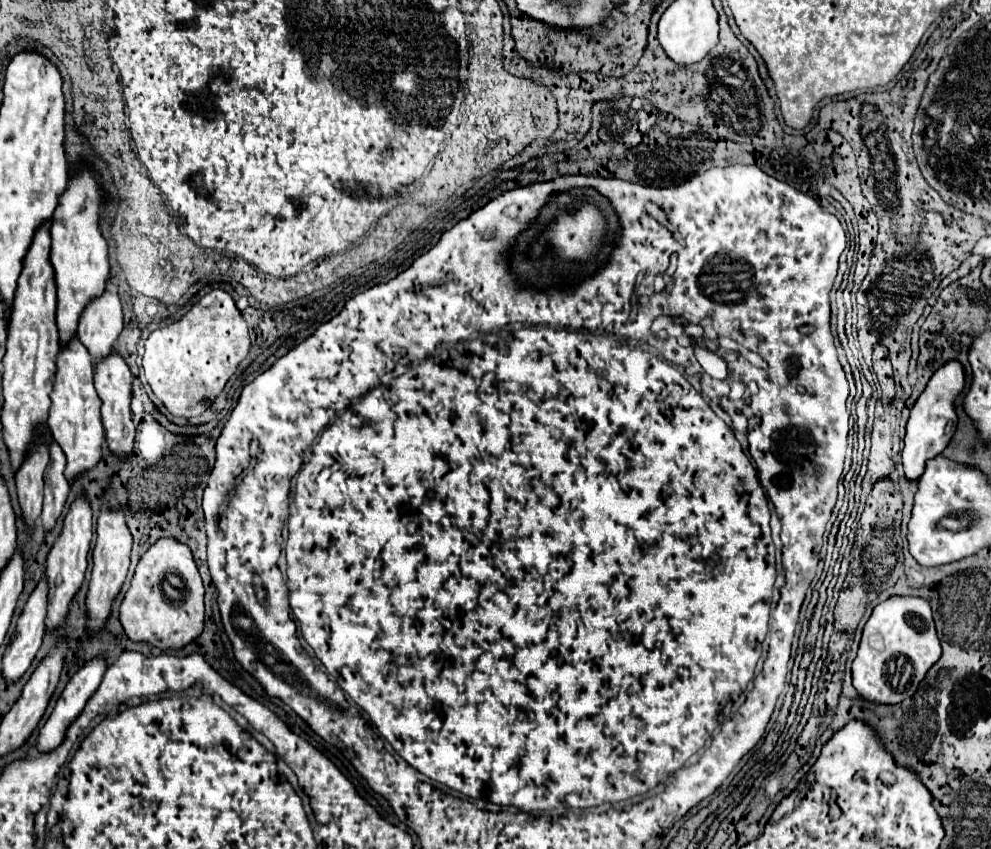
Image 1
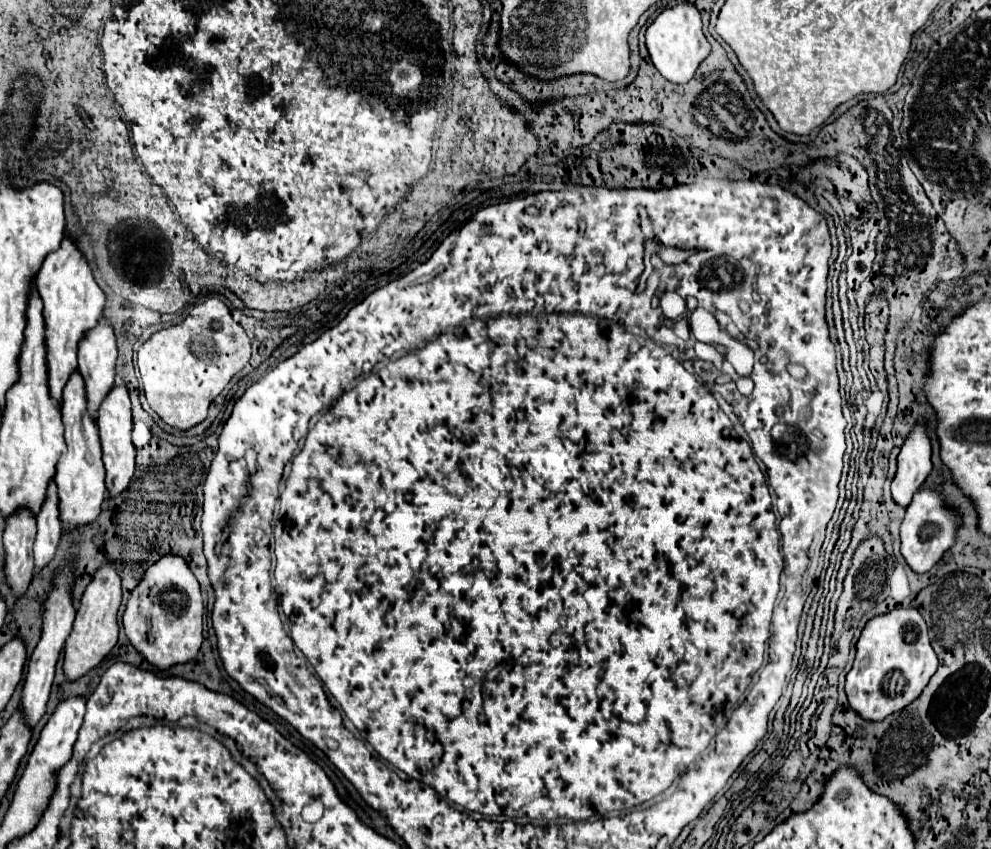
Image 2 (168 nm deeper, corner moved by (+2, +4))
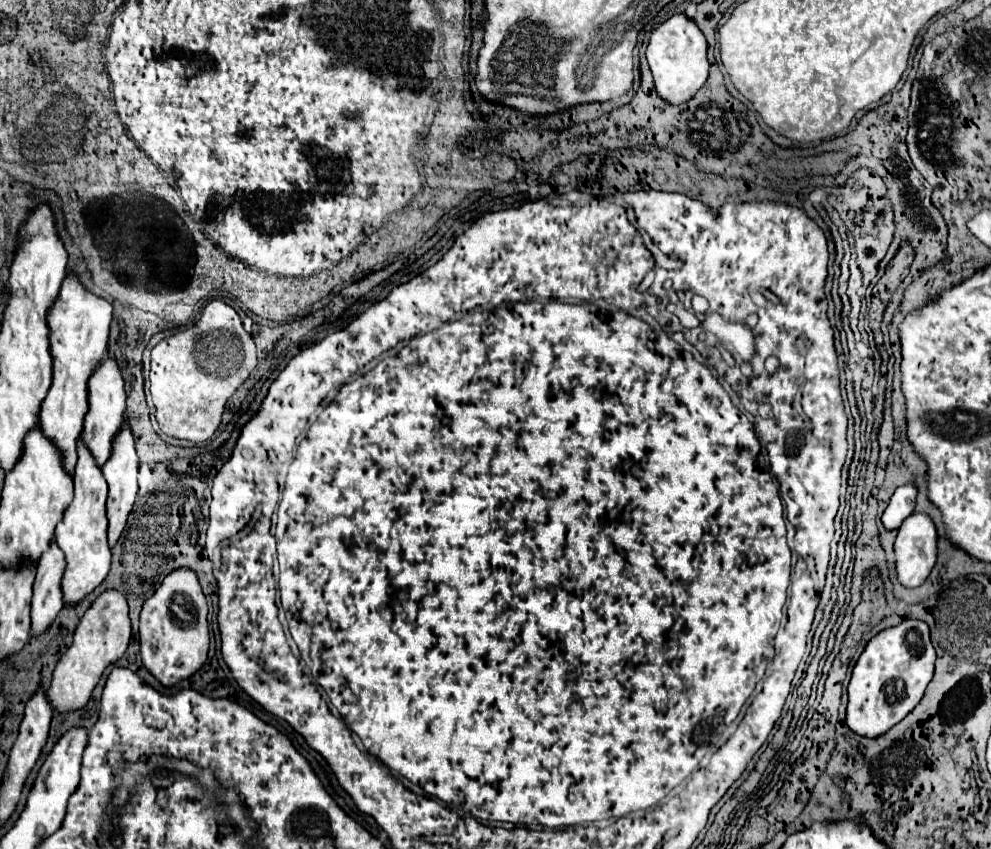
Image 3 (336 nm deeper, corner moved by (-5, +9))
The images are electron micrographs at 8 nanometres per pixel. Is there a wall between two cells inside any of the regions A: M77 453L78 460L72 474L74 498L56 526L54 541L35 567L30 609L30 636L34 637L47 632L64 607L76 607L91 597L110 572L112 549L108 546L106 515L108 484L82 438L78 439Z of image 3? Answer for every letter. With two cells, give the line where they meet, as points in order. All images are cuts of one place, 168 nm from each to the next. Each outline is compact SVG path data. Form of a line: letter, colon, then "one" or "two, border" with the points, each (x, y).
A: two, border (54, 540), (63, 554), (65, 562), (60, 579), (61, 599), (64, 606)

